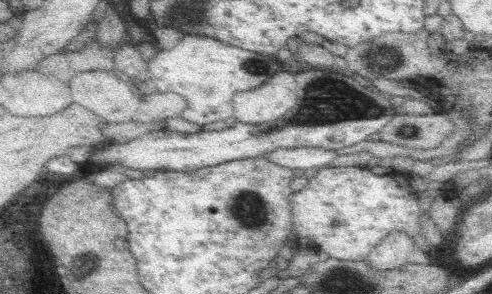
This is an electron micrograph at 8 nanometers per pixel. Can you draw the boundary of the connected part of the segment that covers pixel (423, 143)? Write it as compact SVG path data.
M434 111L429 115L401 113L379 129L379 140L409 149L432 150L453 133L453 122Z

